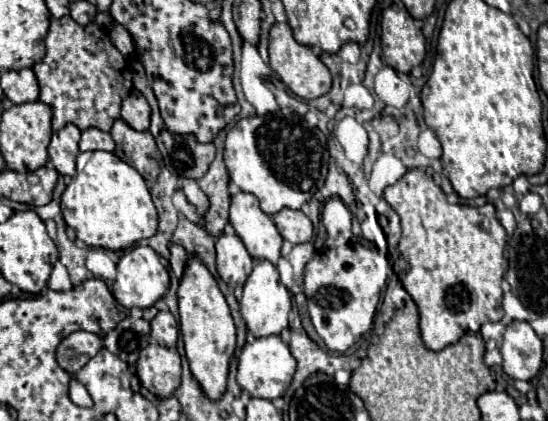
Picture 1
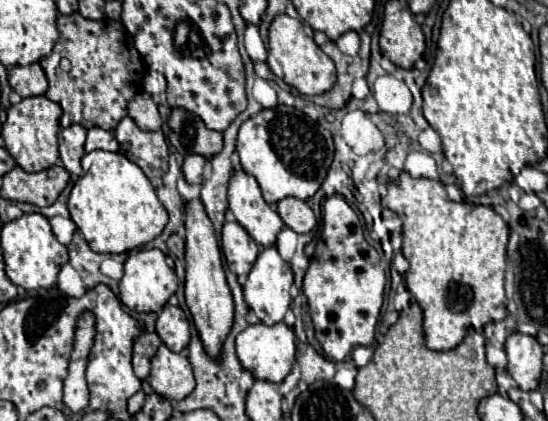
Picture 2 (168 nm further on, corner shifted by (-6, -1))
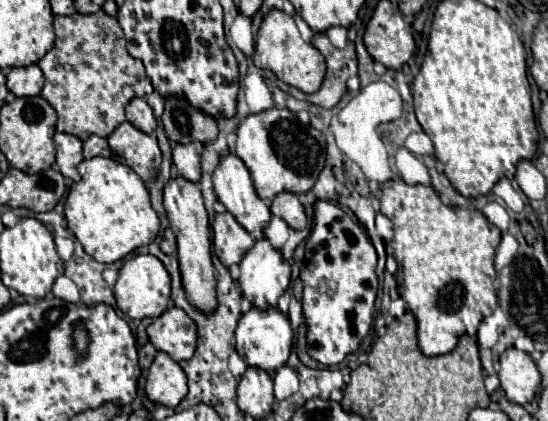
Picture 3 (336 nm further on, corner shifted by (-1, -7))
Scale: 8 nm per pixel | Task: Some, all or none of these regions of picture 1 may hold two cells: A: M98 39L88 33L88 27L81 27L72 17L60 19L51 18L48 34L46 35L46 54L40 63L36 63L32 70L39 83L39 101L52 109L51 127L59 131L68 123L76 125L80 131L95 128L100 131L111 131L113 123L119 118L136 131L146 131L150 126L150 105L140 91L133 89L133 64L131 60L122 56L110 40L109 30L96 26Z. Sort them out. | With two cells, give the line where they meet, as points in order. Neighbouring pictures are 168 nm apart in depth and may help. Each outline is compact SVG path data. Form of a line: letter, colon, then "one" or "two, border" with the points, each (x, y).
A: two, border (133, 90), (121, 101), (121, 117)

